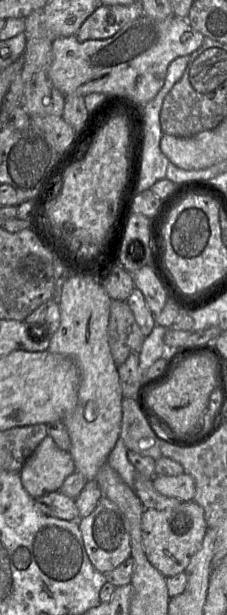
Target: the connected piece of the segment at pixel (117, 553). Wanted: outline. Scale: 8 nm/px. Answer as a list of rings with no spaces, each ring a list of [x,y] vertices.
[[[103,496],[88,516],[79,519],[78,526],[86,553],[94,568],[100,573],[104,574],[114,570],[131,557],[128,522],[120,509],[107,497]]]

